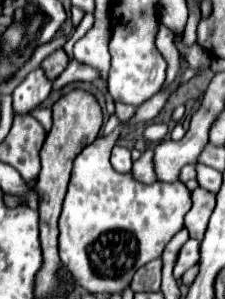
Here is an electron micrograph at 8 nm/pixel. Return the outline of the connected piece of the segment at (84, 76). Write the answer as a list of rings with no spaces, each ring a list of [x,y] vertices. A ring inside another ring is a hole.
[[[72,60],[68,64],[68,68],[54,80],[52,86],[54,88],[62,88],[62,86],[66,86],[70,82],[94,82],[98,78],[100,78],[100,72],[96,68],[92,68],[88,64],[82,64],[78,60]]]

